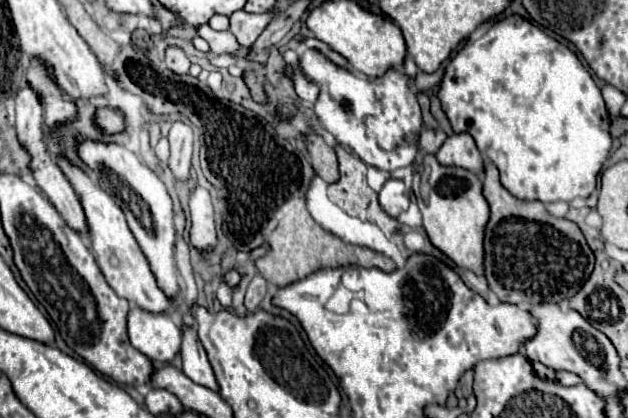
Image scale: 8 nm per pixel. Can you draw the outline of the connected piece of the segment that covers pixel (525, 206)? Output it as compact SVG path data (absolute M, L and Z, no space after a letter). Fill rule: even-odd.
M485 161L483 197L489 203L489 223L485 227L485 277L489 289L503 303L535 305L551 303L551 299L571 299L593 271L593 253L585 243L581 229L569 221L547 213L541 201L521 201L513 197L501 183L499 171Z

